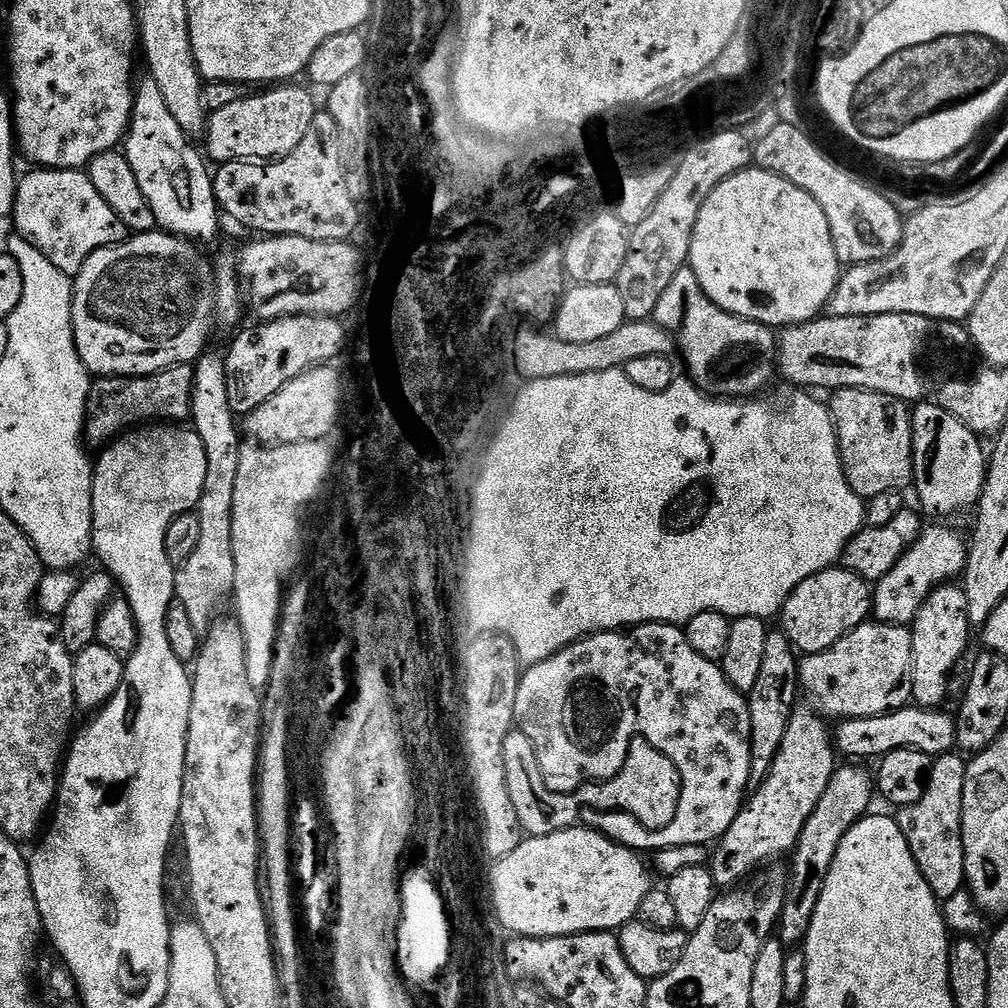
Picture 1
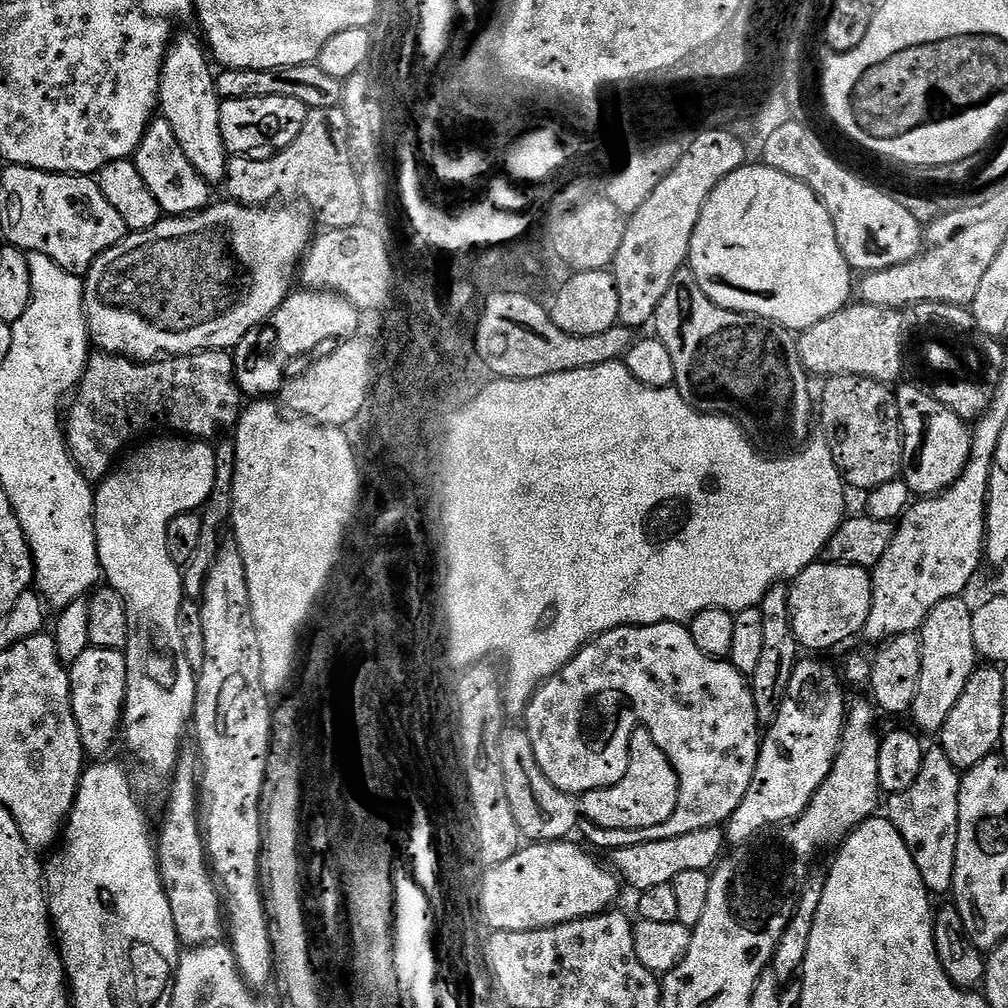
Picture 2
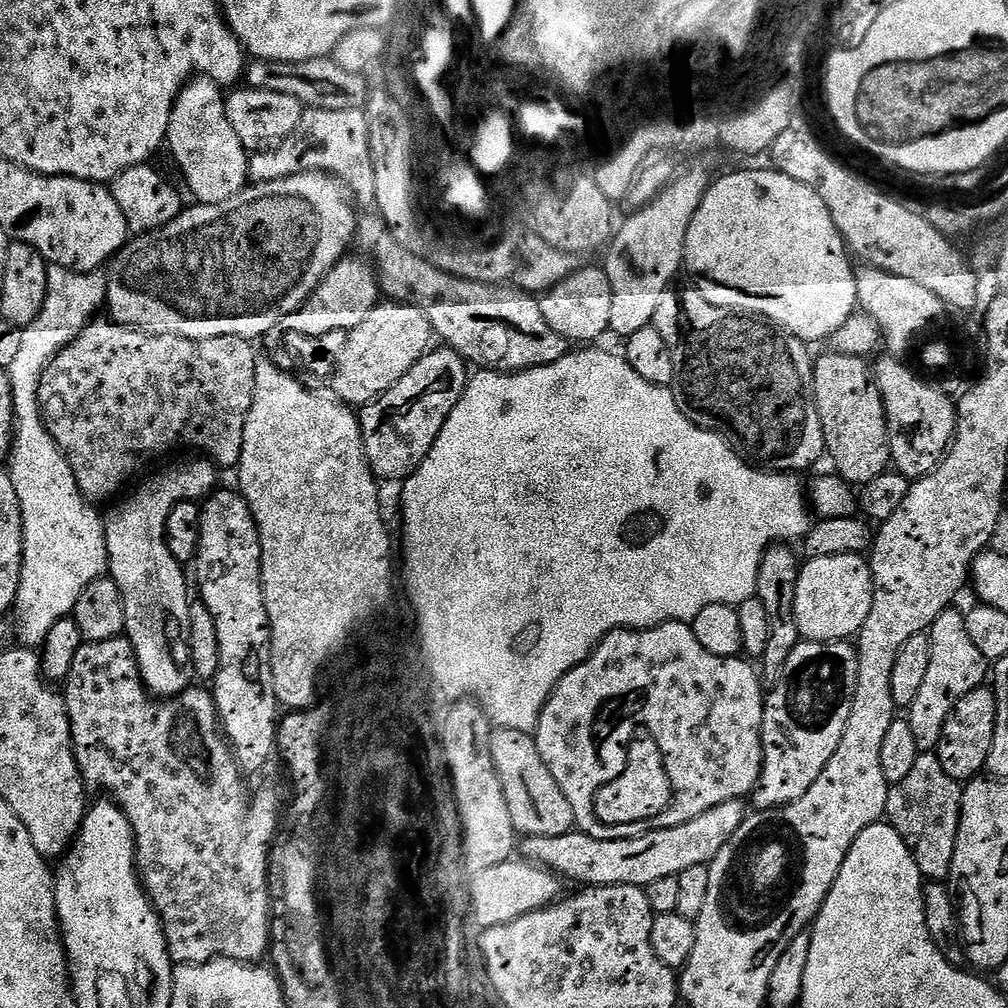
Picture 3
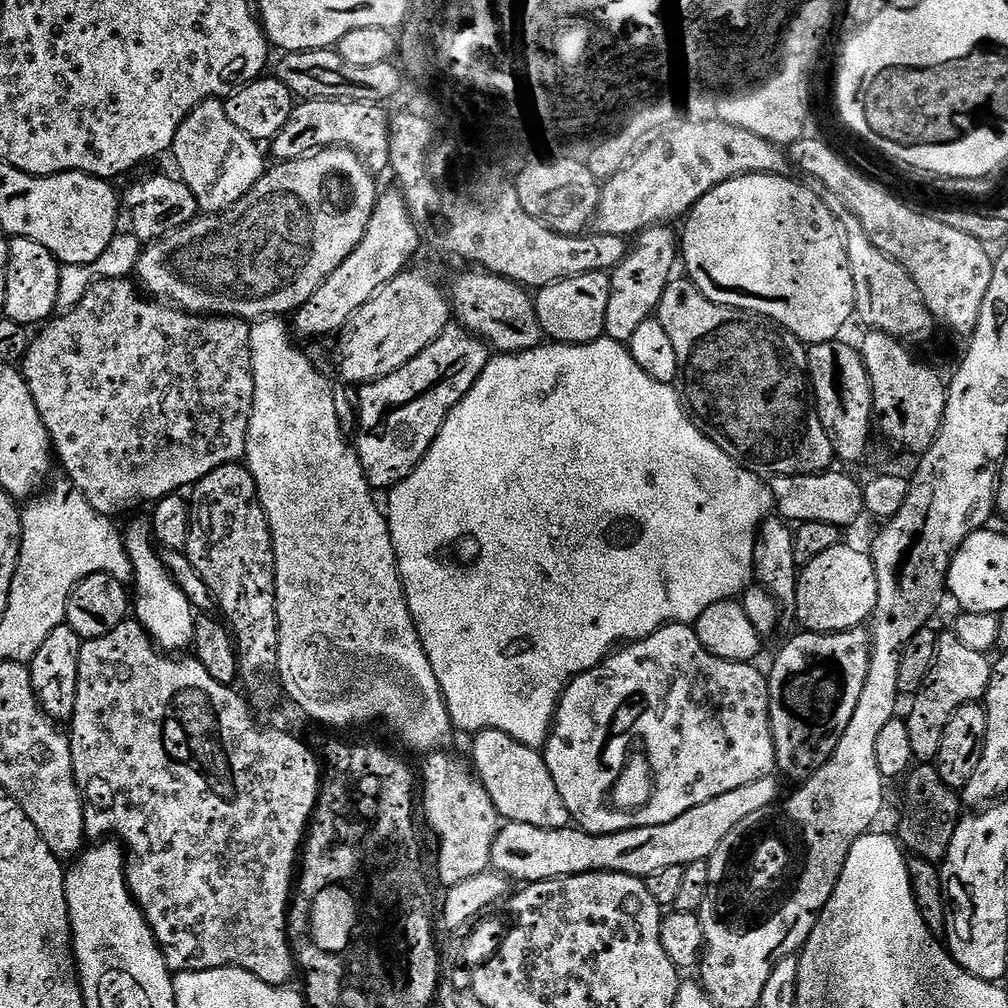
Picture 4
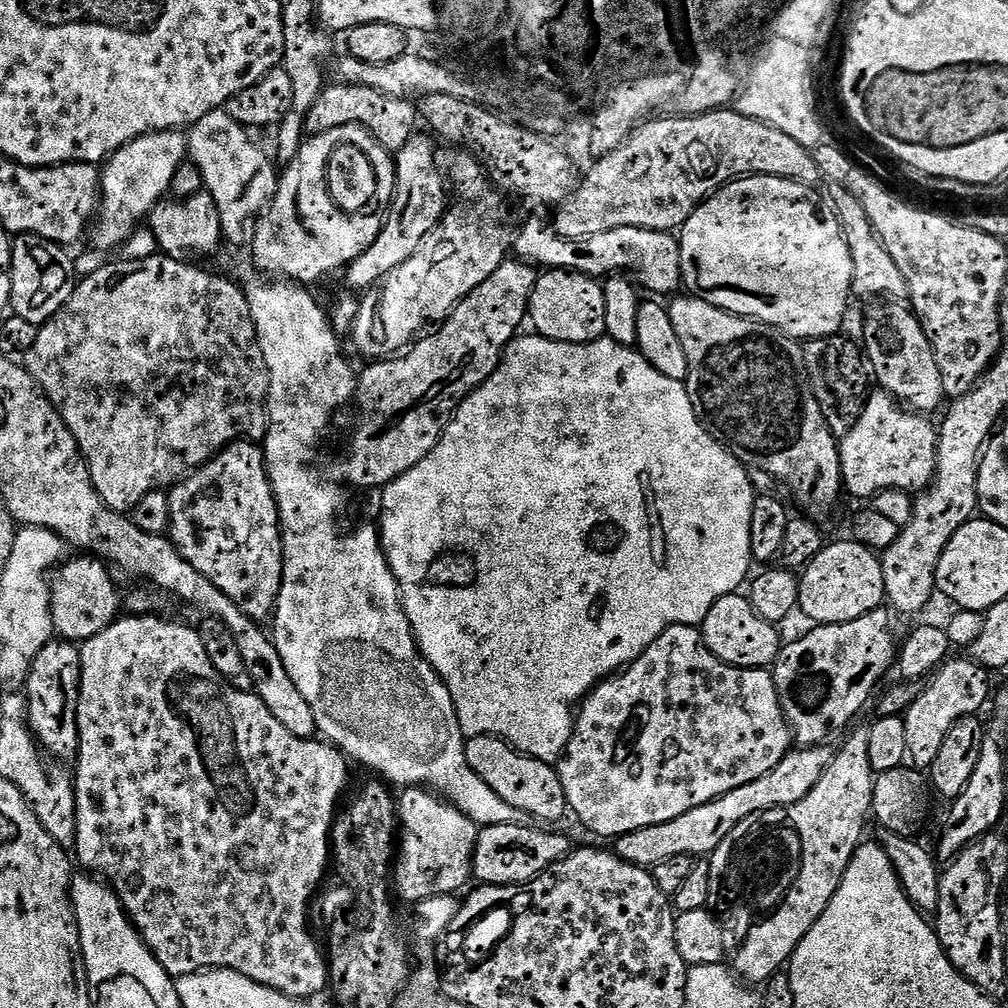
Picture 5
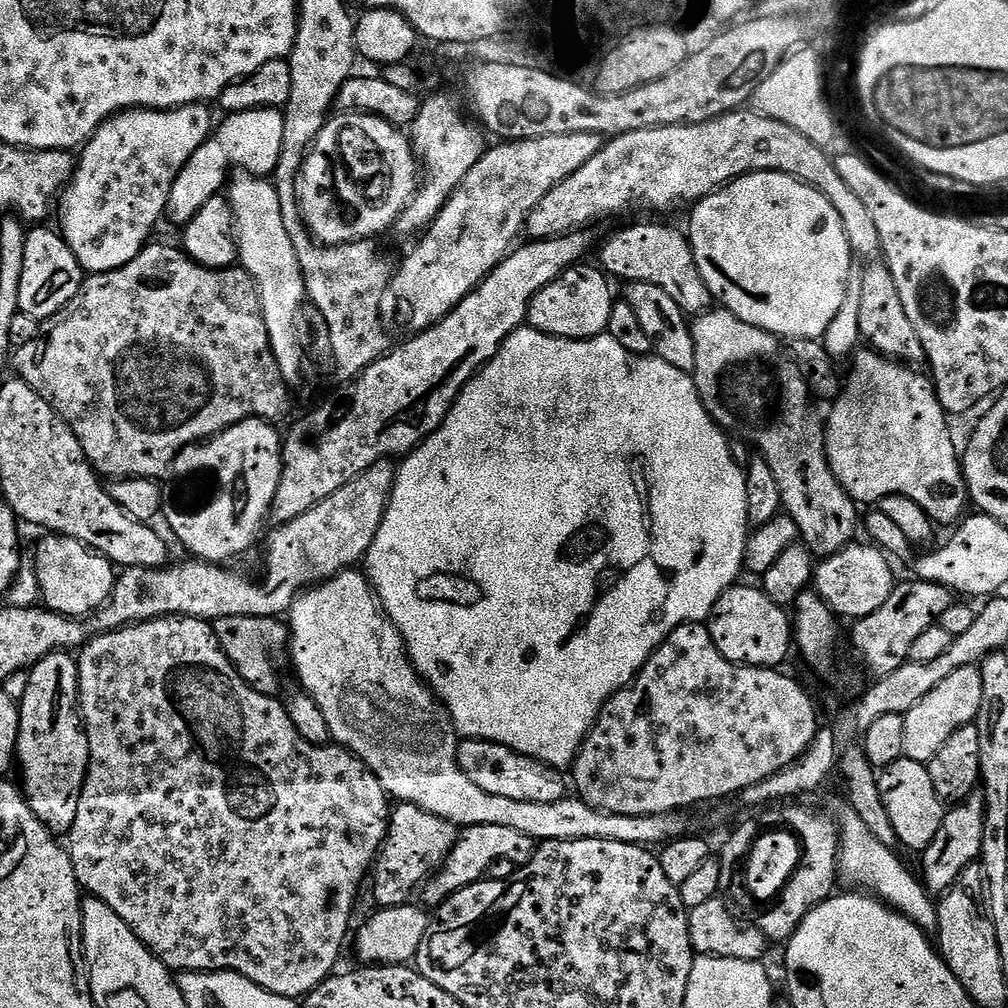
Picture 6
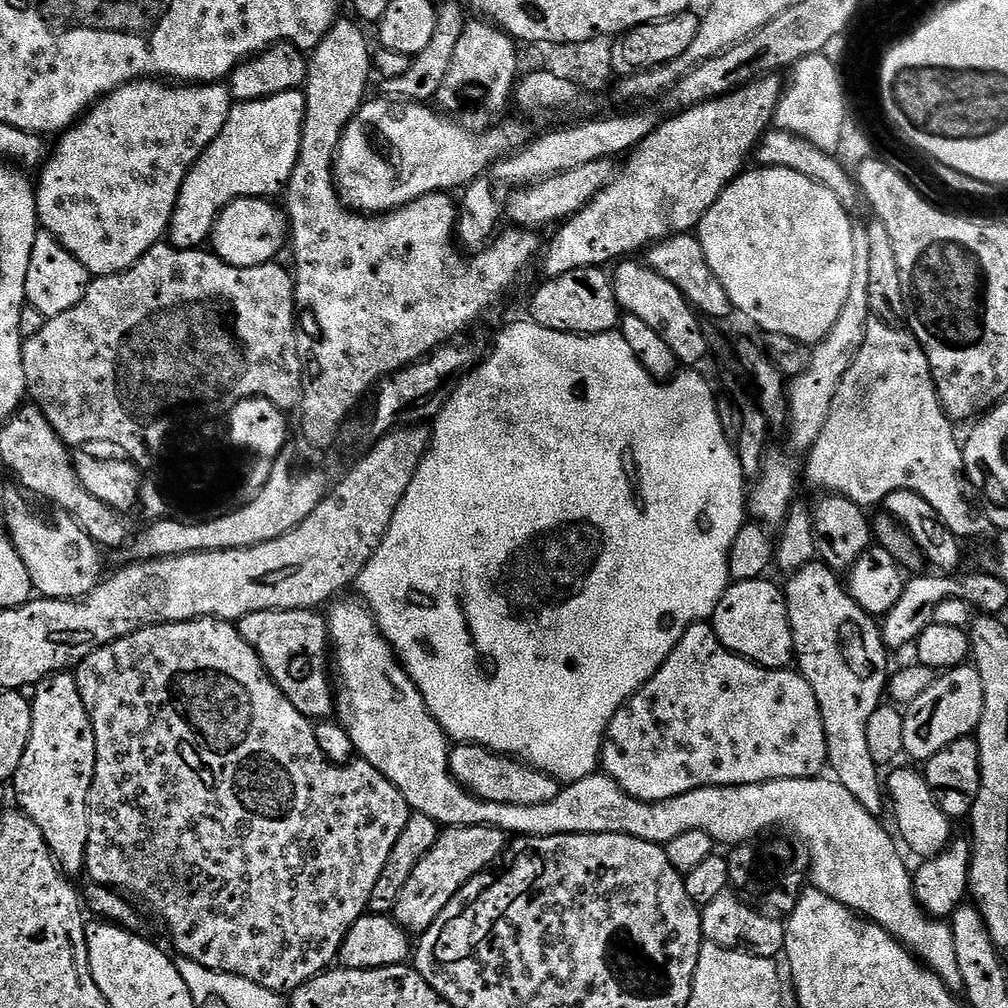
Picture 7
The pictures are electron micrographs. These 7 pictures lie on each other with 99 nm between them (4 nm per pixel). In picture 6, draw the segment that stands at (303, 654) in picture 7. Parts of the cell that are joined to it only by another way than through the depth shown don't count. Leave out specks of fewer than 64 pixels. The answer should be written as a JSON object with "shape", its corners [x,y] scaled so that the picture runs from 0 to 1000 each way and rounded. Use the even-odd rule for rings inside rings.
{"shape":[[[225,611],[213,615],[212,622],[222,648],[229,653],[230,660],[234,662],[238,672],[249,683],[256,685],[256,688],[277,691],[278,671],[274,668],[270,647],[287,638],[287,620],[281,614],[272,611]]]}

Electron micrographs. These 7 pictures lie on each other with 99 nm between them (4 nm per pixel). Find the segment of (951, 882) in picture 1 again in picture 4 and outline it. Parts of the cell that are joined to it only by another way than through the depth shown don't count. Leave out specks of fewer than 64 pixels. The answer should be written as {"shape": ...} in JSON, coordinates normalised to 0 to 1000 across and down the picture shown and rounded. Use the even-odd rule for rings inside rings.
{"shape":[[[921,756],[906,761],[896,778],[897,803],[893,806],[891,824],[894,838],[906,850],[926,855],[936,854],[937,848],[942,843],[942,831],[946,831],[946,823],[954,813],[954,794],[949,783],[938,780],[938,776],[935,776],[935,768],[931,768],[931,764]]]}

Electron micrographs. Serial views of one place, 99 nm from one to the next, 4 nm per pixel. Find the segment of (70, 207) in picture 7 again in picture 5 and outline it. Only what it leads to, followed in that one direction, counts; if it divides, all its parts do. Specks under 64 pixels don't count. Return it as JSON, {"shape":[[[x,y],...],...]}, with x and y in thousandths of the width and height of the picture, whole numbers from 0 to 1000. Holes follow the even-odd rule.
{"shape":[[[172,129],[170,131],[147,131],[143,135],[138,135],[133,137],[125,145],[121,145],[116,151],[111,152],[107,156],[105,162],[102,164],[99,173],[99,189],[101,191],[101,197],[97,203],[97,217],[93,222],[93,230],[95,226],[95,242],[94,245],[99,248],[108,248],[107,246],[118,247],[133,231],[135,231],[136,226],[140,225],[146,219],[147,215],[151,213],[152,206],[156,202],[160,201],[168,193],[171,182],[173,181],[173,173],[177,173],[179,164],[184,162],[185,156],[187,155],[187,136],[182,130]]]}

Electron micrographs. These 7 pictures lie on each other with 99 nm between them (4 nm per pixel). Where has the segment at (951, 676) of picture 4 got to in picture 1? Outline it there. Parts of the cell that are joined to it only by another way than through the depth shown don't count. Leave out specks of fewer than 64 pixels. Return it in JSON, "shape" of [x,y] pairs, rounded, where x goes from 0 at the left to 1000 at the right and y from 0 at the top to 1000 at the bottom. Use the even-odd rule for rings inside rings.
{"shape":[[[941,577],[927,584],[917,596],[915,605],[911,605],[903,622],[907,645],[905,694],[911,702],[933,702],[940,690],[940,674],[943,673],[948,658],[955,653],[956,646],[960,643],[962,620],[955,582]]]}

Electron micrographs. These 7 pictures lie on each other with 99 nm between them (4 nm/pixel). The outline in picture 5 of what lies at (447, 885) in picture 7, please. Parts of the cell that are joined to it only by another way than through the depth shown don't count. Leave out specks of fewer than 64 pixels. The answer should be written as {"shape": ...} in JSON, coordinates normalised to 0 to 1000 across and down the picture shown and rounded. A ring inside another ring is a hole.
{"shape":[[[499,817],[498,819],[486,819],[476,821],[472,831],[472,842],[468,848],[468,864],[471,872],[477,878],[481,877],[524,877],[527,873],[539,867],[543,861],[550,860],[558,850],[565,844],[563,833],[555,829],[552,825],[535,825],[529,819],[518,817]]]}

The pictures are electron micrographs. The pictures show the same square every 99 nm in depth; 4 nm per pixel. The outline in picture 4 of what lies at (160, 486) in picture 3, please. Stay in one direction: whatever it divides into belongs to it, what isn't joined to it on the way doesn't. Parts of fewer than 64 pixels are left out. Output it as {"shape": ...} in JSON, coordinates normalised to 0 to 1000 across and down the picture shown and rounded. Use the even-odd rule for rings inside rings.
{"shape":[[[131,520],[127,525],[125,523],[122,525],[121,531],[127,552],[131,556],[134,614],[138,615],[139,620],[146,625],[148,633],[154,637],[156,643],[168,649],[179,649],[189,644],[196,611],[190,598],[173,578],[162,555],[157,551],[157,544],[153,539],[152,521]]]}

